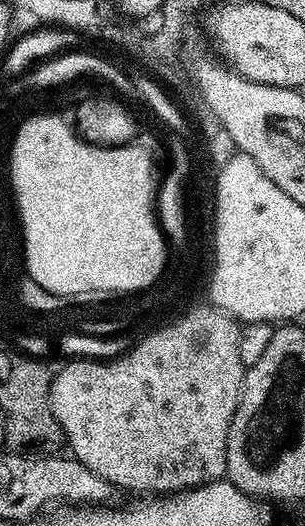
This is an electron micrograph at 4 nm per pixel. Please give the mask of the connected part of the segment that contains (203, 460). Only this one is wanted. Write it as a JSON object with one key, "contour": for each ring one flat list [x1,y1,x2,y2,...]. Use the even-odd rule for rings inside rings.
{"contour":[[195,312,179,325,157,333,152,340,144,342,144,345,136,349,132,357,125,357,124,361,118,361,113,357,106,361,72,361,69,365,62,366,60,370,57,368,50,387,50,407,54,419,58,419,62,427,67,448,69,450,72,448,71,456,81,461,90,471,94,471,94,475,106,479,108,484,117,490,133,489,136,495,171,495,186,489,197,489,199,485,208,485,225,476,228,432,234,419,234,411,240,402,245,368,236,350,236,331,231,321,226,321,216,313]]}

